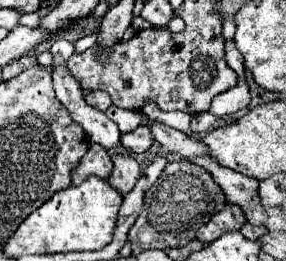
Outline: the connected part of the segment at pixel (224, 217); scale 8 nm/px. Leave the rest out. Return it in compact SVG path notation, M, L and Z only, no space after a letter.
M226 205L220 213L216 213L206 225L202 225L196 233L196 239L202 241L204 245L208 245L210 241L218 239L222 233L232 231L232 229L240 229L246 223L244 211L238 205Z

